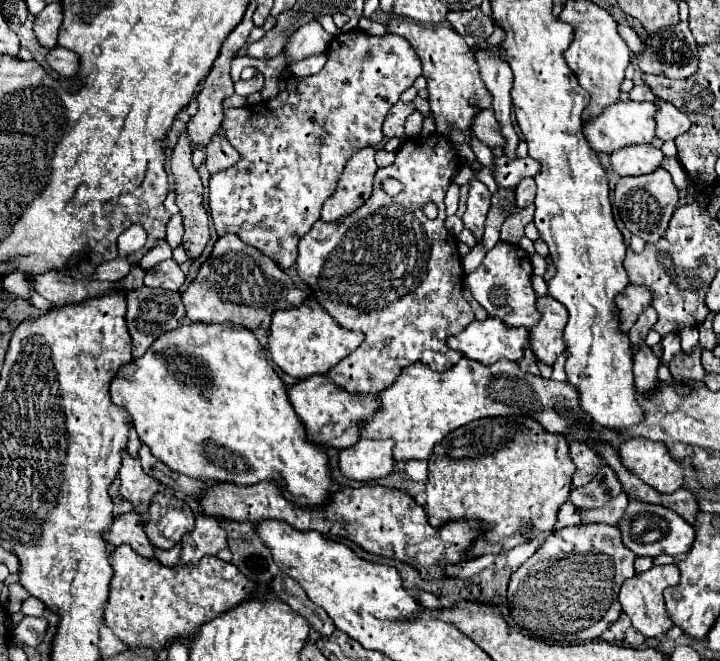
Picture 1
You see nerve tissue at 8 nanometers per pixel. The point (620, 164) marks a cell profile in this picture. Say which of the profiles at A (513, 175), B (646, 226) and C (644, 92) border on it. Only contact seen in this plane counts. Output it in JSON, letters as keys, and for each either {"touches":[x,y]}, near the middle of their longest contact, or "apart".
{"A":"apart","B":{"touches":[641,174]},"C":"apart"}

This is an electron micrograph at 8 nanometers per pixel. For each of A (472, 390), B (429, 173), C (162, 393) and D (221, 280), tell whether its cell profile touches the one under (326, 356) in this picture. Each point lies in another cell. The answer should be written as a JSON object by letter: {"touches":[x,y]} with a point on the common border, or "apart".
{"A":"apart","B":{"touches":[339,326]},"C":{"touches":[269,359]},"D":{"touches":[285,309]}}

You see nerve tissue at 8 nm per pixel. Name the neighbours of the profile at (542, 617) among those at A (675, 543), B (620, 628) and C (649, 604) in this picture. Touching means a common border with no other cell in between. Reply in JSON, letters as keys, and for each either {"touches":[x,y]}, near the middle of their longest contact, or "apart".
{"A":{"touches":[624,544]},"B":{"touches":[615,622]},"C":{"touches":[619,591]}}

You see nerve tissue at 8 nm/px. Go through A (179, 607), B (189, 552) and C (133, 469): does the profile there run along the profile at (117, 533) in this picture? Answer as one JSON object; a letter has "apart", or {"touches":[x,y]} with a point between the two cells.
{"A":{"touches":[135,551]},"B":"apart","C":{"touches":[140,517]}}

